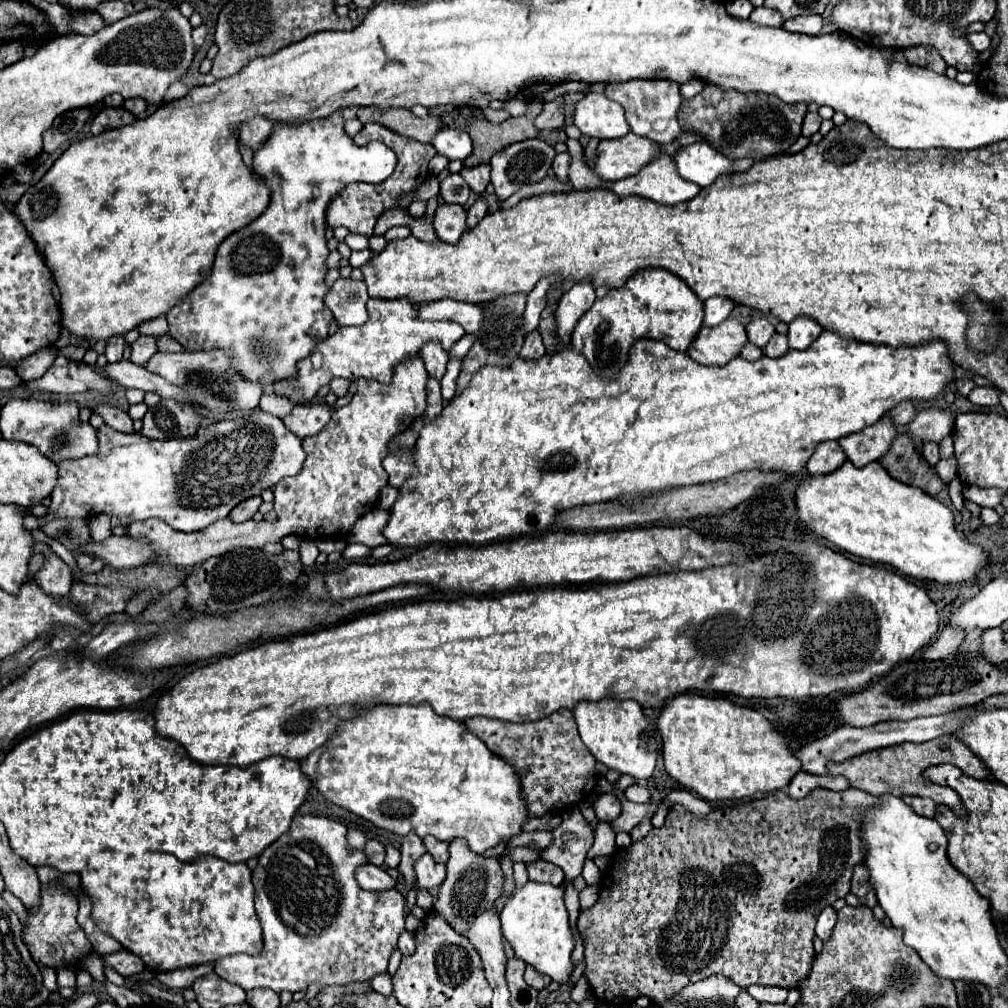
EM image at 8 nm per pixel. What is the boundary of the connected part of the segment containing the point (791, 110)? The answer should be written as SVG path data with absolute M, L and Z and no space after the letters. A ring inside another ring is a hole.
M707 84L703 92L681 104L679 120L689 132L705 136L715 150L727 158L761 158L785 154L801 134L807 104L787 104L771 94L741 94L739 90L719 90Z

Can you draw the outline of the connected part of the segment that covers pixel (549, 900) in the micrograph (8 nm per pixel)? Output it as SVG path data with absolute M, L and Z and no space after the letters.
M531 880L525 886L515 888L513 896L501 910L501 930L519 960L531 964L541 974L551 976L555 982L569 982L569 974L573 970L571 952L575 942L569 930L569 918L561 888Z

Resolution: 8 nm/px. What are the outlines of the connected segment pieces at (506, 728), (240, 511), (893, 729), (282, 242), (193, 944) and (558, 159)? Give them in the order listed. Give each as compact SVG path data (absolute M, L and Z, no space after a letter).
M559 710L543 720L523 724L493 720L485 716L469 718L463 724L469 732L479 736L491 752L521 770L519 776L523 782L523 798L529 802L531 816L543 816L547 812L577 804L593 792L597 782L597 760L581 742L571 710Z
M261 496L249 498L249 500L245 500L241 506L237 506L237 508L233 510L233 514L229 514L229 516L231 516L233 522L245 522L245 520L249 520L249 518L259 510L259 504L261 504Z
M943 714L943 716L927 716L927 718L915 718L915 720L907 720L907 722L879 722L875 726L867 726L867 728L855 728L855 726L841 726L837 730L833 730L829 736L815 740L807 746L803 746L795 756L801 760L801 770L809 772L809 774L827 774L827 762L835 760L835 762L843 762L847 758L859 756L863 752L869 750L877 750L877 748L885 748L885 746L893 746L893 744L903 744L903 742L927 742L933 740L941 734L951 734L957 726L959 726L961 718L957 714Z
M341 110L333 112L329 118L301 124L275 122L273 134L261 144L253 158L253 170L265 178L271 188L269 208L249 226L223 240L215 254L211 276L167 312L169 332L185 350L229 350L235 358L233 366L241 376L265 386L281 378L291 378L297 370L297 362L313 350L317 340L327 336L333 314L323 304L323 298L329 292L323 282L327 274L325 260L329 256L325 240L325 208L345 184L379 184L391 176L397 164L395 152L381 142L357 146L353 138L345 134L343 124L345 118Z
M99 852L93 856L93 862L81 872L81 888L93 898L93 920L99 924L99 928L113 936L115 940L119 940L123 944L125 950L137 954L145 966L153 972L167 972L167 970L177 970L177 968L185 968L185 966L197 966L197 964L205 964L205 962L215 962L223 956L229 954L259 954L263 948L263 938L261 938L261 926L259 926L259 918L255 914L255 906L253 906L253 882L251 882L251 870L247 868L247 864L231 864L225 860L219 860L215 856L199 856L193 862L181 862L171 854L165 852L147 852L143 856L127 856L121 852Z
M563 152L563 154L557 154L555 156L555 162L553 162L553 170L555 170L555 176L557 180L561 182L567 182L567 168L569 168L569 152Z

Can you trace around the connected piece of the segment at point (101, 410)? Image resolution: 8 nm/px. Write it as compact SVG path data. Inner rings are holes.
M103 404L103 406L93 408L93 412L101 414L103 420L105 420L105 424L111 426L111 428L115 428L117 432L125 432L125 434L133 434L133 432L135 432L135 428L133 428L133 420L131 420L129 414L123 412L121 408Z

